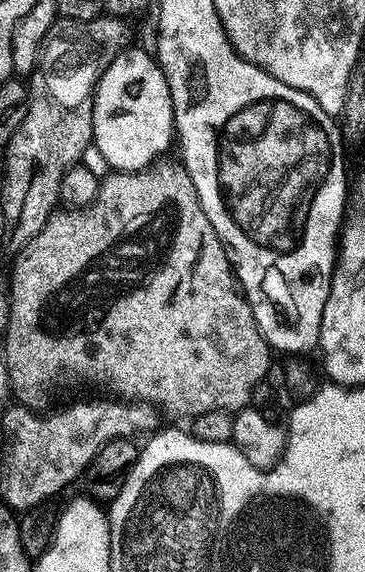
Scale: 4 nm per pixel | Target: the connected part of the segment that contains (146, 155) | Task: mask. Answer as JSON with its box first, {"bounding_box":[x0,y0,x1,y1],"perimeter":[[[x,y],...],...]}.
{"bounding_box":[94,49,174,171],"perimeter":[[[125,49],[110,67],[103,68],[102,81],[96,84],[94,96],[94,143],[101,150],[109,168],[118,171],[140,171],[157,162],[158,157],[174,143],[172,98],[159,63],[144,51]]]}

